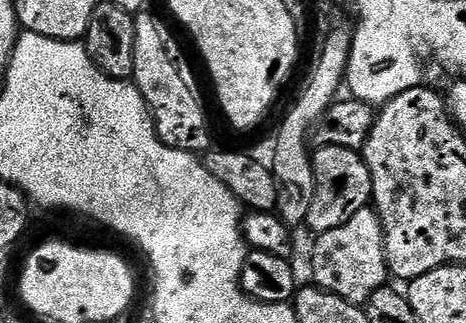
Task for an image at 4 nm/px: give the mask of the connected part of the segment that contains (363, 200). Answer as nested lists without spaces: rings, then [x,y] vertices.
[[[320,146],[312,154],[315,171],[315,199],[307,211],[310,234],[326,233],[331,227],[343,227],[357,211],[363,211],[373,200],[371,171],[364,156],[356,149]]]

